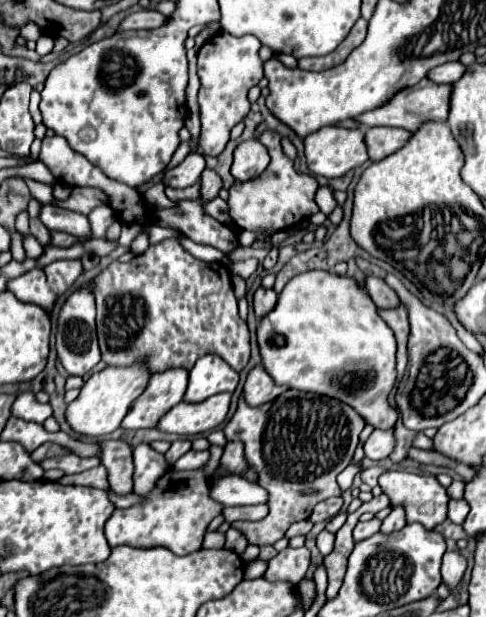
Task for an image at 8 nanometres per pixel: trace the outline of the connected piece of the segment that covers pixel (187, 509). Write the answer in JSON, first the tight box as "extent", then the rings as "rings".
{"extent":[105,471,223,555],"rings":[[[193,471],[189,477],[171,477],[169,491],[163,489],[159,481],[147,501],[133,505],[129,509],[115,509],[105,523],[105,539],[111,547],[131,545],[131,547],[167,547],[177,555],[187,555],[189,551],[201,549],[205,529],[209,521],[221,513],[223,505],[209,497],[209,479],[203,471]]]}

